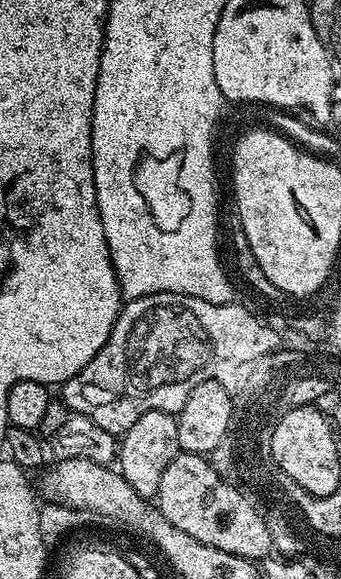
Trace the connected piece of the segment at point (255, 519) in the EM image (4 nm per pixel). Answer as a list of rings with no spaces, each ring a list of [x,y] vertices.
[[[192,452],[175,456],[162,474],[162,486],[158,486],[154,500],[161,514],[178,530],[206,542],[206,546],[257,562],[273,555],[274,540],[267,529],[265,513],[218,475],[211,459]]]

